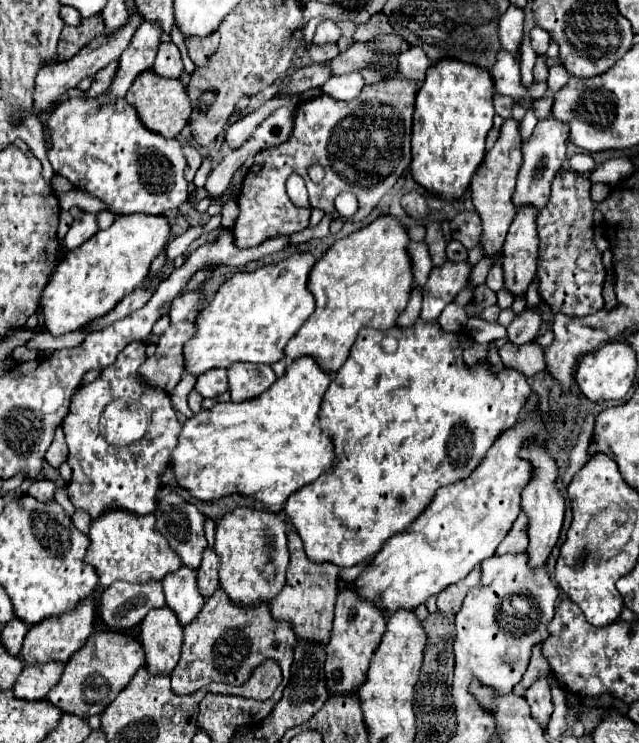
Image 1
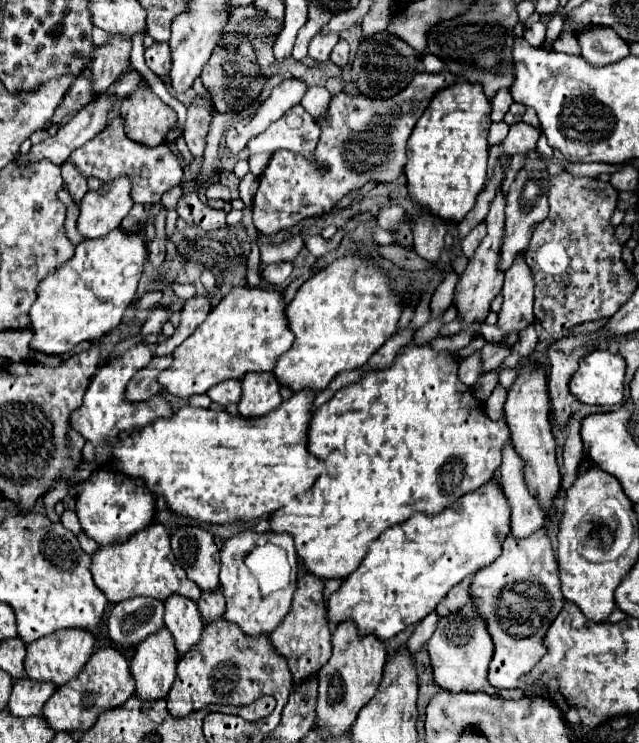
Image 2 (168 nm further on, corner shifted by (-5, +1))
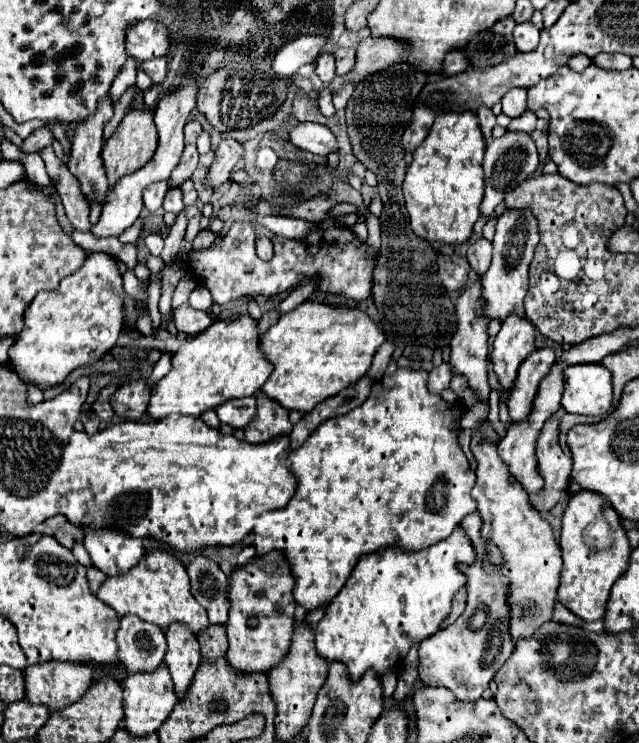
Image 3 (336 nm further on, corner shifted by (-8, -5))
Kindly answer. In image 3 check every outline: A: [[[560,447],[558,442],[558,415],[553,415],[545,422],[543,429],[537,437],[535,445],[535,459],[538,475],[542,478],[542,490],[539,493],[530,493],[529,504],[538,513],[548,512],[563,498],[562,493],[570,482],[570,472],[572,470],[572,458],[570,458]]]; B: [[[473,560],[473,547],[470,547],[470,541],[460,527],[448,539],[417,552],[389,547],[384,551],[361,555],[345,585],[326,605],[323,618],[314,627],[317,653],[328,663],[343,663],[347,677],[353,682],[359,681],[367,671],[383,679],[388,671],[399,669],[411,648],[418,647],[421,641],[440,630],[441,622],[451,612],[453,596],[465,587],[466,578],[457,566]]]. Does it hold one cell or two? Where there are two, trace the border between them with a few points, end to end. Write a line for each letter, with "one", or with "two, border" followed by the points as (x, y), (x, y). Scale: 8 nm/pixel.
A: one
B: one

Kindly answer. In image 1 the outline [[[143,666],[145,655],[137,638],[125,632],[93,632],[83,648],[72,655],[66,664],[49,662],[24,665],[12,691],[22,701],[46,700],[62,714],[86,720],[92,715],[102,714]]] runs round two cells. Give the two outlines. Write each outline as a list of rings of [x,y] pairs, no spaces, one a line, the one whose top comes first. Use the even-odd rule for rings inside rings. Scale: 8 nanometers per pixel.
[[[93,632],[83,648],[65,664],[61,679],[50,689],[46,701],[61,710],[62,714],[85,720],[92,715],[100,715],[143,666],[145,655],[137,638],[125,632]]]
[[[60,662],[24,665],[12,687],[14,696],[22,701],[46,700],[50,689],[61,679],[64,667]]]

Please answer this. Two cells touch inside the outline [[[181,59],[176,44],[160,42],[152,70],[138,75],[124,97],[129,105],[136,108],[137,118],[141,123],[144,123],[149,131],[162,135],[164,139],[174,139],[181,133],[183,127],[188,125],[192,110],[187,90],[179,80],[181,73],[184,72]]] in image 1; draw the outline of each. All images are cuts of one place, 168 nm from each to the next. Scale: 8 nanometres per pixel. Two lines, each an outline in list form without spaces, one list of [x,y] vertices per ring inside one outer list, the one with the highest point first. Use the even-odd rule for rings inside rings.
[[[160,42],[160,47],[157,49],[156,58],[152,65],[152,71],[156,75],[168,78],[179,78],[183,73],[184,65],[182,56],[177,48],[177,45],[171,43]]]
[[[152,70],[144,71],[135,78],[135,82],[127,91],[125,97],[129,105],[136,108],[137,118],[149,129],[157,132],[164,139],[174,139],[188,125],[191,114],[191,104],[187,90],[179,78],[168,78],[156,75]]]

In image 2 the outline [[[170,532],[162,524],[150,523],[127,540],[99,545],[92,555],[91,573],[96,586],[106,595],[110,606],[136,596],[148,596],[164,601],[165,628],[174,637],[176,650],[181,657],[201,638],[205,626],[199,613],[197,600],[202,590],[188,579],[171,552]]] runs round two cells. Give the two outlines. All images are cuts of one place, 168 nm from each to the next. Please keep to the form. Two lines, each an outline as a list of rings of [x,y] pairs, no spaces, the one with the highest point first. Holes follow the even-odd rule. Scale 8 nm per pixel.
[[[150,523],[143,530],[138,531],[128,537],[127,540],[110,543],[108,545],[99,545],[98,549],[92,555],[91,573],[96,586],[106,595],[110,606],[136,596],[148,596],[165,601],[172,594],[181,594],[190,600],[200,599],[202,590],[188,579],[186,572],[178,565],[171,552],[170,532],[162,524]]]
[[[172,594],[166,598],[164,605],[165,628],[168,628],[174,637],[176,650],[181,657],[191,649],[191,646],[198,643],[205,623],[202,621],[202,615],[195,600],[190,600],[181,594]]]

